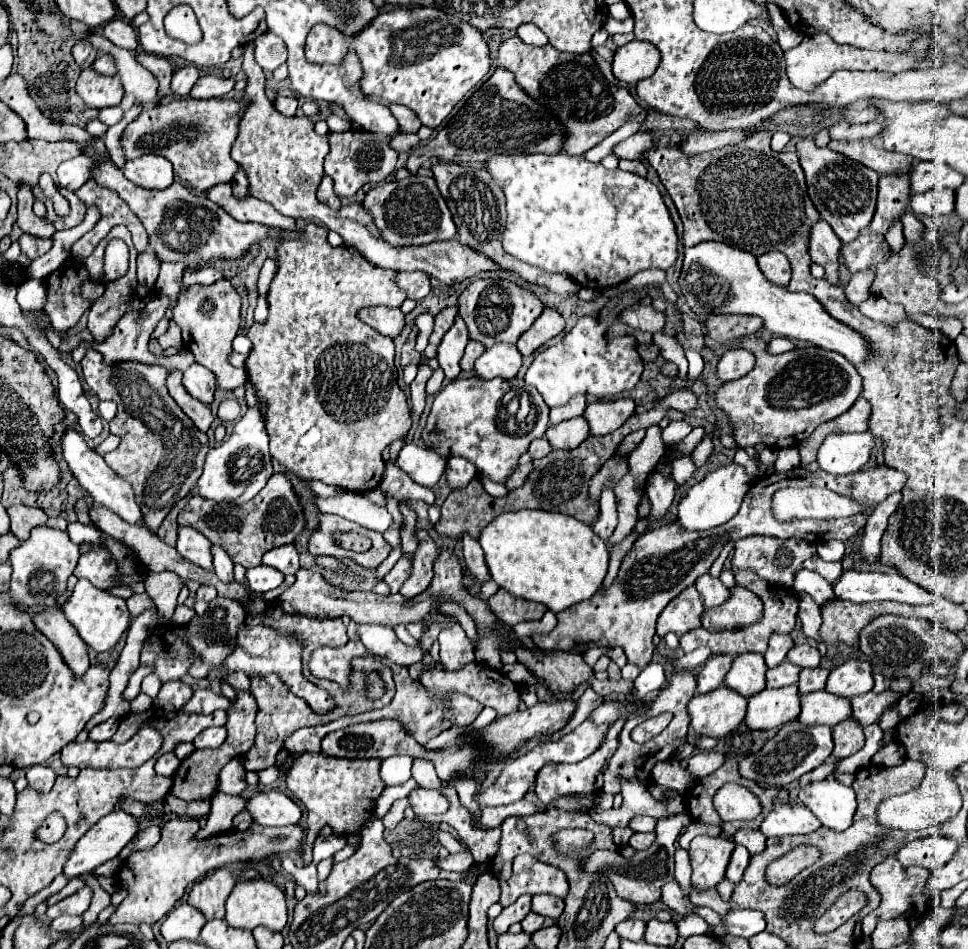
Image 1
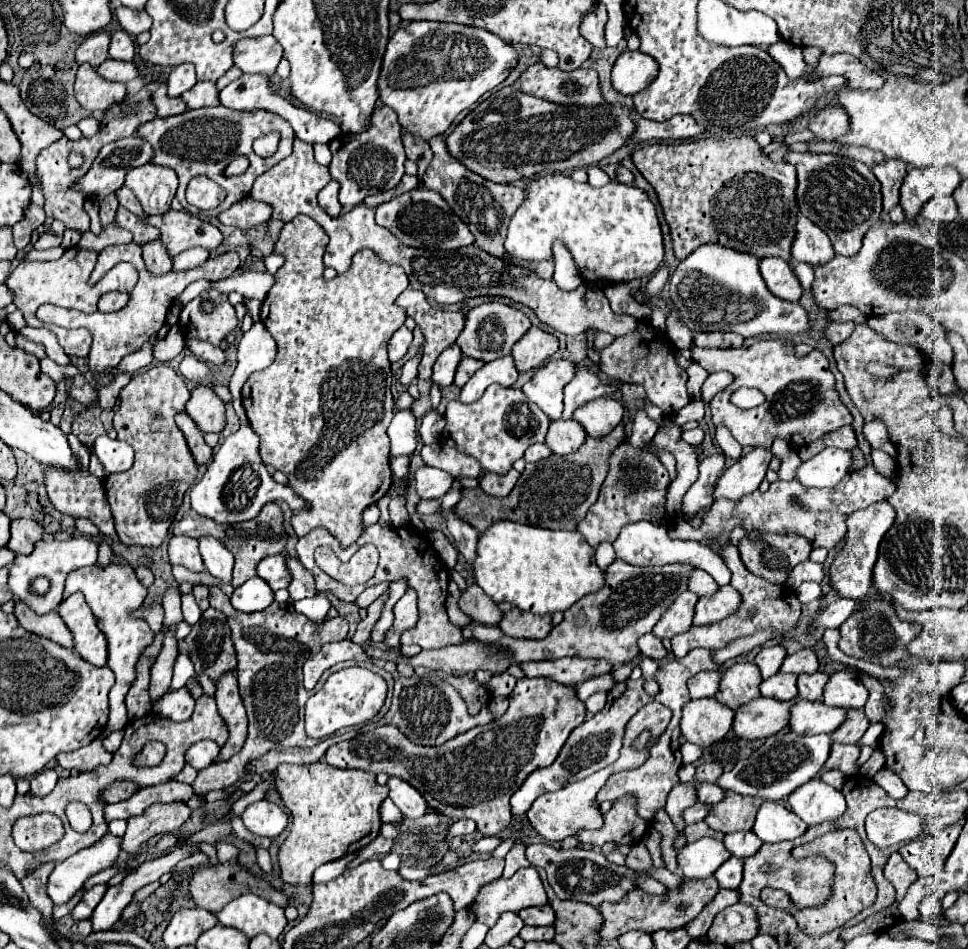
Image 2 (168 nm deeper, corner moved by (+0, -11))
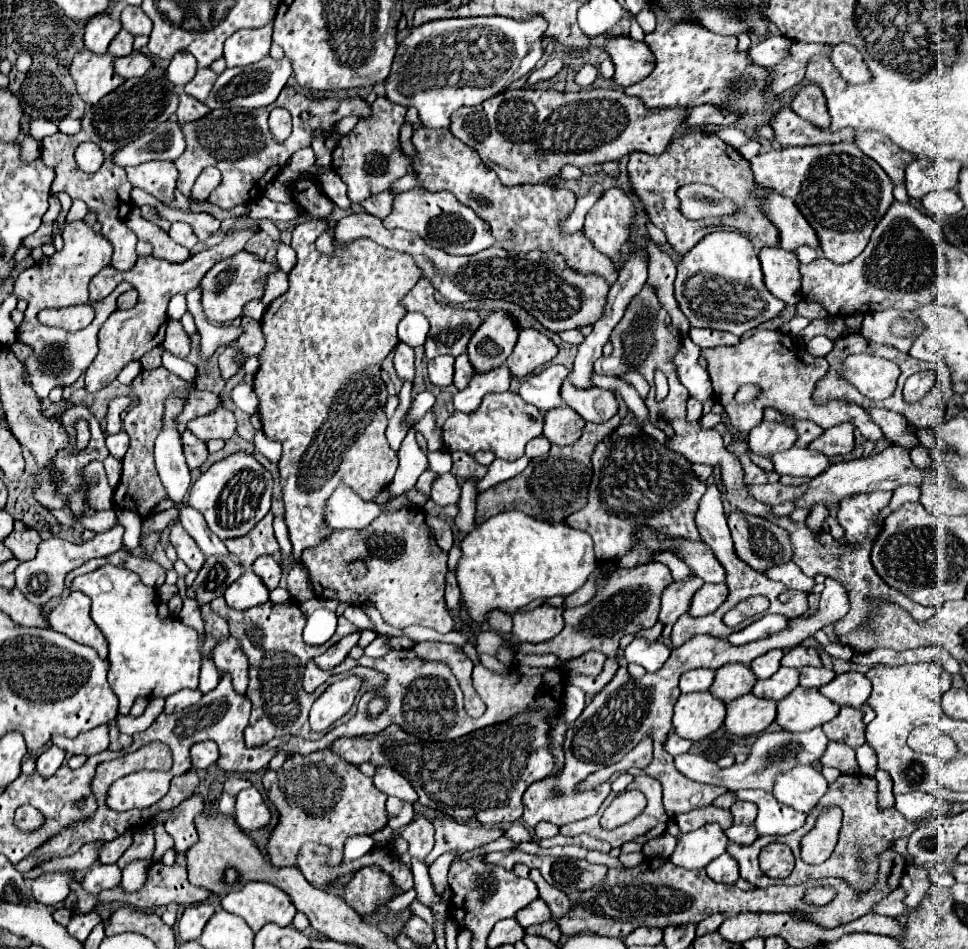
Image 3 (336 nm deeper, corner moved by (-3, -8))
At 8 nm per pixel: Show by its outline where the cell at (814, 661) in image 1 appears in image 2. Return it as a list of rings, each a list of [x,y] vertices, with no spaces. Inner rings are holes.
[[[801,649],[789,657],[785,657],[783,665],[781,665],[781,671],[783,673],[795,673],[795,675],[801,675],[801,673],[815,673],[819,667],[819,661],[817,661],[817,655],[815,651],[811,649]]]

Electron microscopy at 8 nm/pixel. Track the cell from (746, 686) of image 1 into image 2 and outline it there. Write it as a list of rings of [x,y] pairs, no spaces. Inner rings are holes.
[[[735,663],[729,669],[725,669],[725,673],[721,675],[715,699],[735,711],[743,703],[761,697],[759,693],[761,681],[763,679],[755,663]]]

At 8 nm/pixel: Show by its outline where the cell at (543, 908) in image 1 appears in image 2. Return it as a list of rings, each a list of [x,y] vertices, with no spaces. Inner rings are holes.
[[[539,905],[539,907],[527,907],[527,909],[521,909],[517,913],[525,925],[553,925],[553,909],[549,905]]]

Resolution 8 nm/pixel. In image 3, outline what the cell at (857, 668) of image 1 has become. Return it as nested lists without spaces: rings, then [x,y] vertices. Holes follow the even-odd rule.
[[[844,672],[844,674],[838,674],[830,684],[824,684],[820,688],[820,692],[828,700],[836,702],[838,706],[860,708],[868,700],[872,686],[864,674]]]

